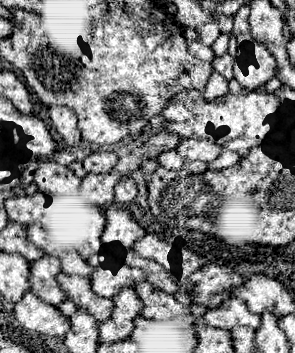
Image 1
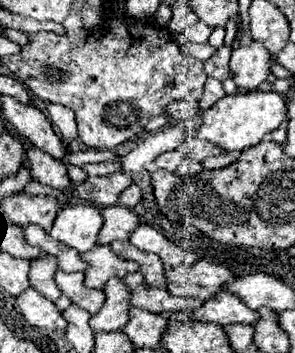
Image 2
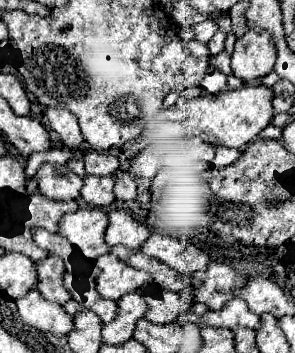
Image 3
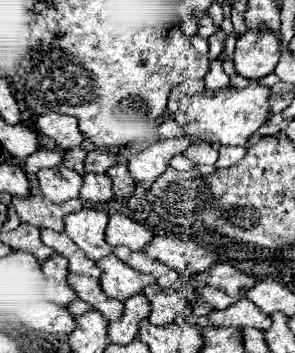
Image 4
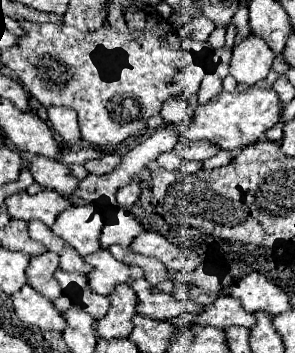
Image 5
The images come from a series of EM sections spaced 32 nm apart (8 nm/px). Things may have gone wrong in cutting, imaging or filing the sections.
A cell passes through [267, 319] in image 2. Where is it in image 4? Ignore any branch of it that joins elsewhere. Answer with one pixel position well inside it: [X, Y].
[280, 341]

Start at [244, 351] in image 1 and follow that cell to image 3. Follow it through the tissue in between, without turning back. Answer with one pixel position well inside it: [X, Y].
[245, 338]

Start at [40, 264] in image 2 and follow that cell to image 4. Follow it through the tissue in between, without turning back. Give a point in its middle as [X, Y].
[56, 269]

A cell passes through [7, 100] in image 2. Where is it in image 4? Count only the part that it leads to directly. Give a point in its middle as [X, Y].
[18, 140]

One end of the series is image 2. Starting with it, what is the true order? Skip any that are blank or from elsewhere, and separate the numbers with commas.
2, 5, 1, 3, 4

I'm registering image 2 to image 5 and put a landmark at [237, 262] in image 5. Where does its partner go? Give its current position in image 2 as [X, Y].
[241, 262]

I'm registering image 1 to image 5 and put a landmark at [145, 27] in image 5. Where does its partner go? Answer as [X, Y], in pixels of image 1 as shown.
[148, 25]

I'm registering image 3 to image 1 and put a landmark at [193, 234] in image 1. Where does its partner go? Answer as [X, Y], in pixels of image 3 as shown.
[197, 232]

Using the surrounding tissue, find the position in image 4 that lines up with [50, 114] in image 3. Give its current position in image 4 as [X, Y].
[41, 119]

